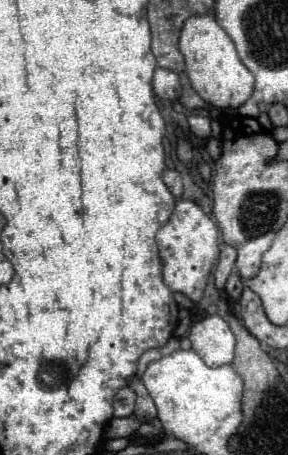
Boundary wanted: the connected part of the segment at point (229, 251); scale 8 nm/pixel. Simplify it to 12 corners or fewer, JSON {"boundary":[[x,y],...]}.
{"boundary":[[222,246],[214,272],[216,288],[224,288],[236,264],[236,248]]}

